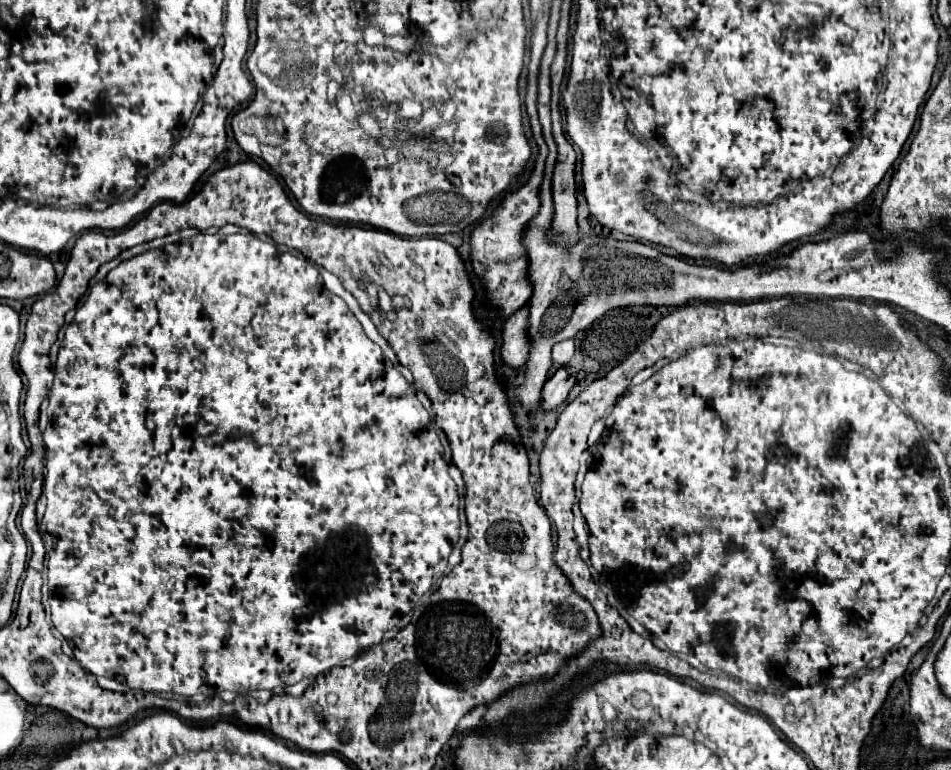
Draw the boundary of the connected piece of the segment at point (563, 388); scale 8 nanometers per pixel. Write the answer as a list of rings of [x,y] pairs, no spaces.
[[[561,366],[543,386],[543,392],[541,392],[541,400],[543,400],[543,406],[547,410],[553,410],[557,408],[567,396],[569,396],[569,390],[573,388],[573,384],[577,382],[575,376],[571,376],[569,368],[567,366]]]

